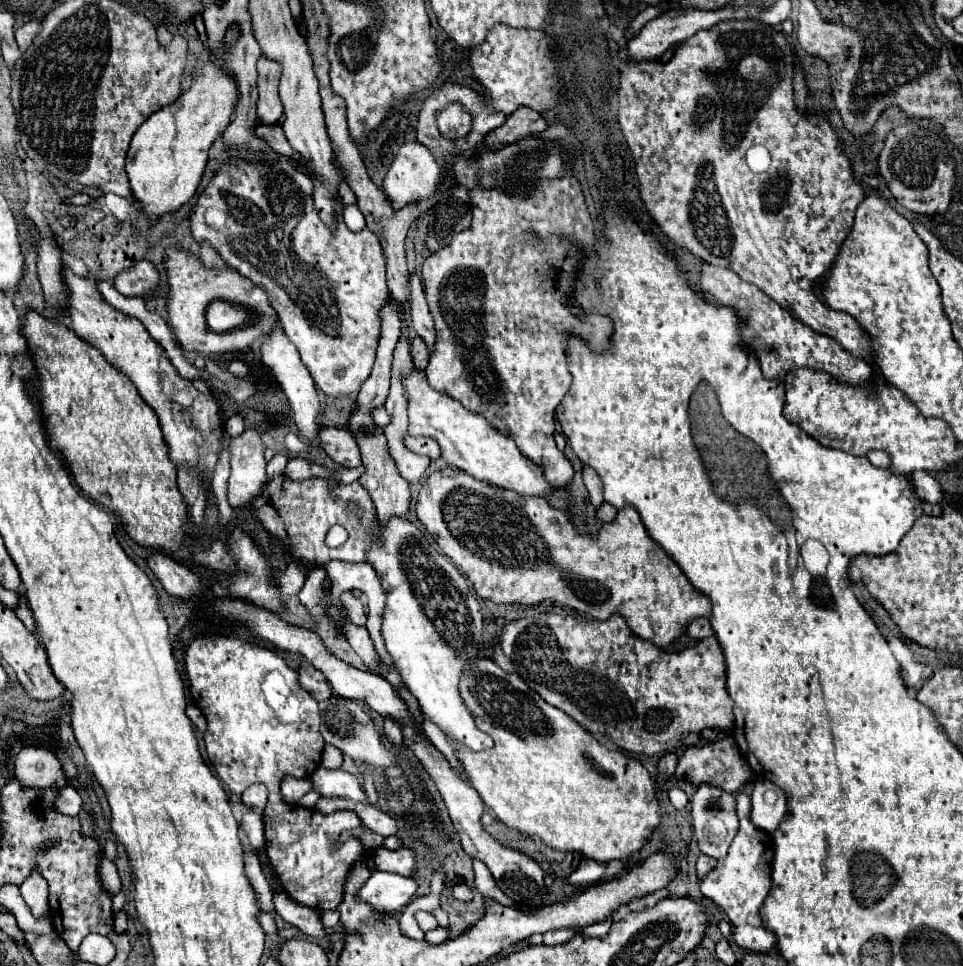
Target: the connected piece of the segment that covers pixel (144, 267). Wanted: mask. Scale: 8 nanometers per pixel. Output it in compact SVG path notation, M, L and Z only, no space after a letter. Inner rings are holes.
M138 261L134 267L122 271L114 279L114 287L126 297L146 297L154 295L160 287L158 269L150 261Z

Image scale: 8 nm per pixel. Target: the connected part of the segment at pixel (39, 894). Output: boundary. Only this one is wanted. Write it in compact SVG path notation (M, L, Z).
M32 873L20 885L20 893L28 903L28 907L32 909L34 917L42 917L48 911L48 883L42 875L38 877L38 873Z

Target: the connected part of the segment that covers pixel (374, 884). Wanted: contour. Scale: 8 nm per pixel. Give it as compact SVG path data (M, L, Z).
M372 871L370 879L358 889L356 899L368 903L380 913L398 913L412 901L416 893L416 881L388 871Z

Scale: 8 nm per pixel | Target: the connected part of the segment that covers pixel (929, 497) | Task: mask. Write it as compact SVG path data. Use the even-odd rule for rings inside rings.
M926 471L912 473L912 483L914 483L914 489L916 489L916 493L918 493L918 497L922 501L938 503L942 499L942 487L940 487L940 483L934 481Z

